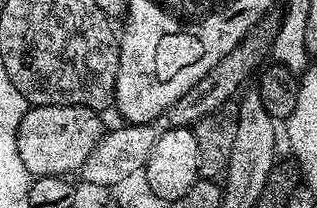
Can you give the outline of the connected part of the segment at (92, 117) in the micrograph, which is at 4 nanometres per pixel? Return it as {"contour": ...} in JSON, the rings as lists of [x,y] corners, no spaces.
{"contour":[[[36,105],[28,108],[17,131],[17,152],[25,162],[32,178],[61,177],[74,174],[89,159],[89,151],[97,147],[105,126],[98,112],[89,107],[65,105]]]}

